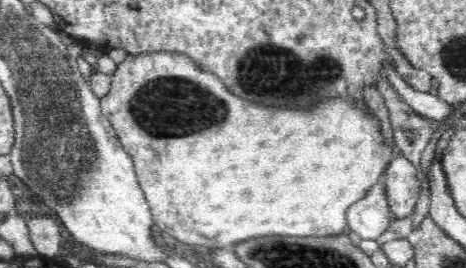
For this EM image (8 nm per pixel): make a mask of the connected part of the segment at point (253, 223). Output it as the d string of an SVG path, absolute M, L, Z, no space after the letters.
M159 50L158 52L142 53L136 56L127 56L120 62L115 72L110 76L111 87L109 93L100 98L100 110L111 122L112 128L118 134L121 146L132 158L135 167L135 174L144 191L146 203L149 205L152 221L161 231L169 233L178 239L187 248L194 245L201 246L205 251L209 248L228 248L241 241L247 241L251 237L276 236L334 236L343 234L348 230L346 212L351 205L363 199L370 189L381 180L383 169L391 159L393 149L387 147L381 139L381 127L379 121L371 115L365 117L363 109L355 109L353 98L335 96L337 99L325 99L317 109L311 111L293 111L293 109L269 109L255 103L247 103L233 93L227 91L227 87L213 75L197 67L199 62L194 58L187 57L185 53L171 52L170 50Z

